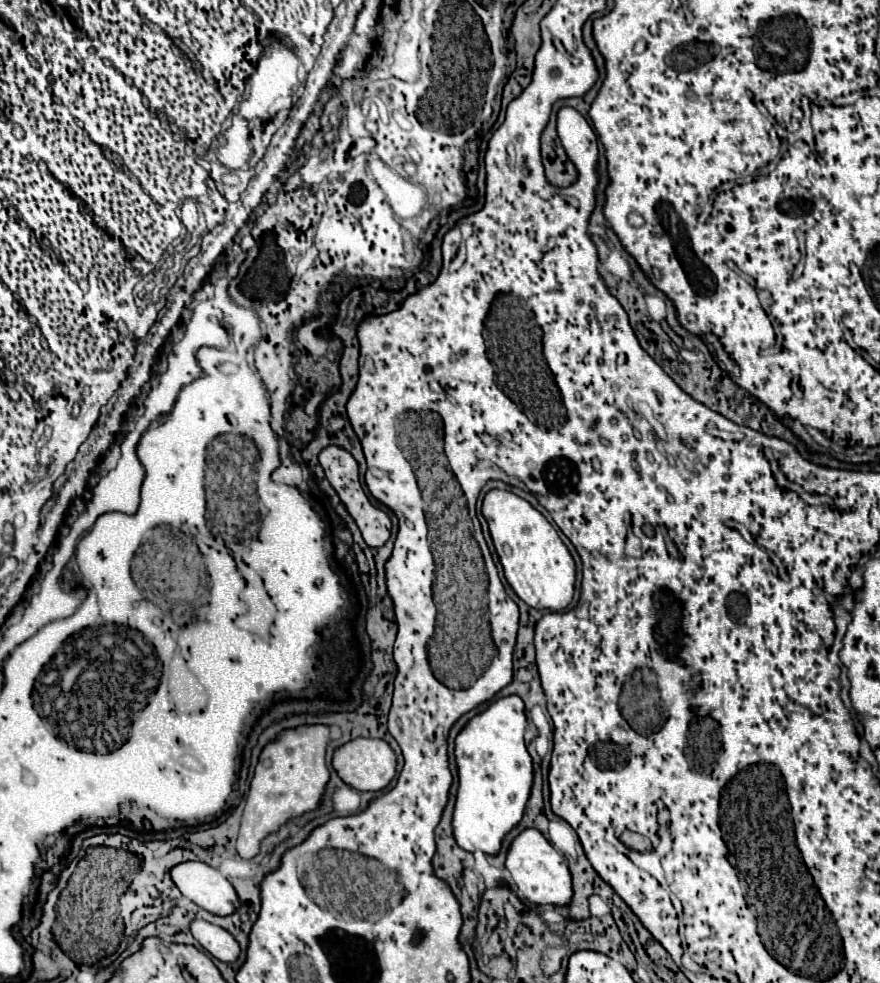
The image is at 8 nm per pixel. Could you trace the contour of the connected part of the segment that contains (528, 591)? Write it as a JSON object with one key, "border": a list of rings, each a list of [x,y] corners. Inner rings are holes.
{"border":[[[490,490],[482,504],[494,548],[512,590],[536,610],[564,610],[574,596],[576,564],[554,526],[530,502],[508,490]]]}

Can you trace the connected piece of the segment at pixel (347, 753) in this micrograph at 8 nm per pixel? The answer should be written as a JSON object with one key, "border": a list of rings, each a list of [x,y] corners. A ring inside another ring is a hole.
{"border":[[[356,738],[356,740],[350,740],[348,744],[340,746],[334,752],[332,766],[338,772],[338,776],[346,784],[350,784],[352,788],[356,788],[360,792],[366,792],[366,790],[376,792],[376,790],[384,790],[392,782],[392,778],[396,774],[396,754],[390,748],[390,744],[384,742],[384,740]]]}

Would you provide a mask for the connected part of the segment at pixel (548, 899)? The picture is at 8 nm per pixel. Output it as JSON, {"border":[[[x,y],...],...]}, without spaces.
{"border":[[[528,828],[522,834],[518,834],[518,838],[512,842],[508,850],[506,868],[512,874],[518,894],[530,900],[532,904],[554,904],[554,906],[570,904],[574,890],[566,858],[558,850],[554,850],[552,844],[536,828]]]}

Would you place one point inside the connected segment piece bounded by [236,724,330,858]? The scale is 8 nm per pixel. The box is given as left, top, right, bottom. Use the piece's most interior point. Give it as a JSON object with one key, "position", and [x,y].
{"position":[291,777]}

